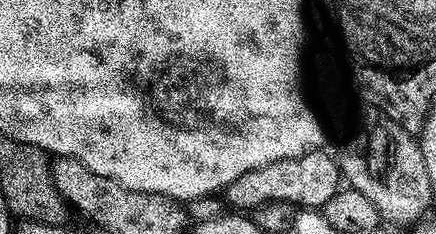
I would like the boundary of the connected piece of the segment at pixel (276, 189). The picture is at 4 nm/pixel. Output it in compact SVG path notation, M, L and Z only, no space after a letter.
M323 149L311 150L297 158L283 158L238 176L238 180L226 189L228 202L232 205L229 207L251 212L267 202L293 202L297 208L323 208L326 200L330 200L330 196L334 196L342 186L339 161L324 153Z

